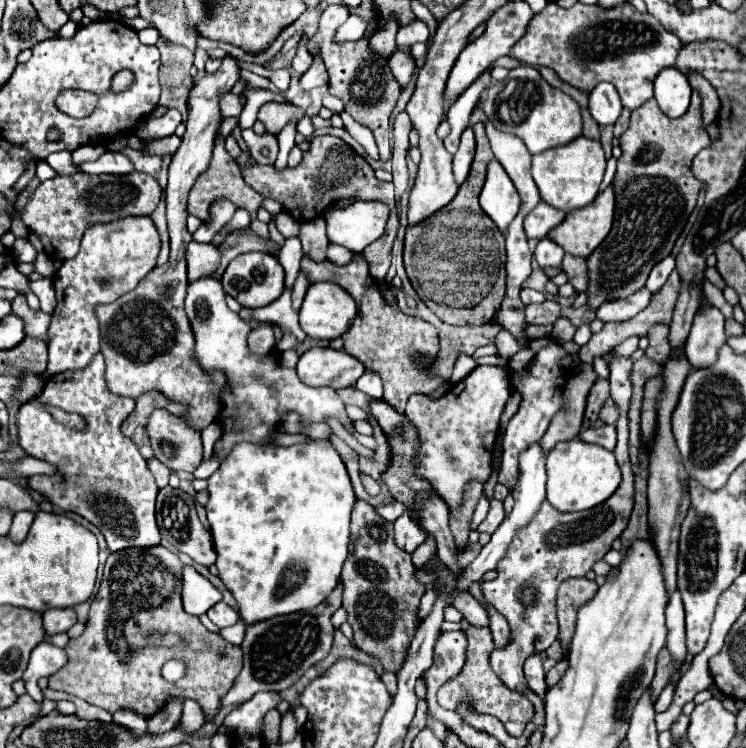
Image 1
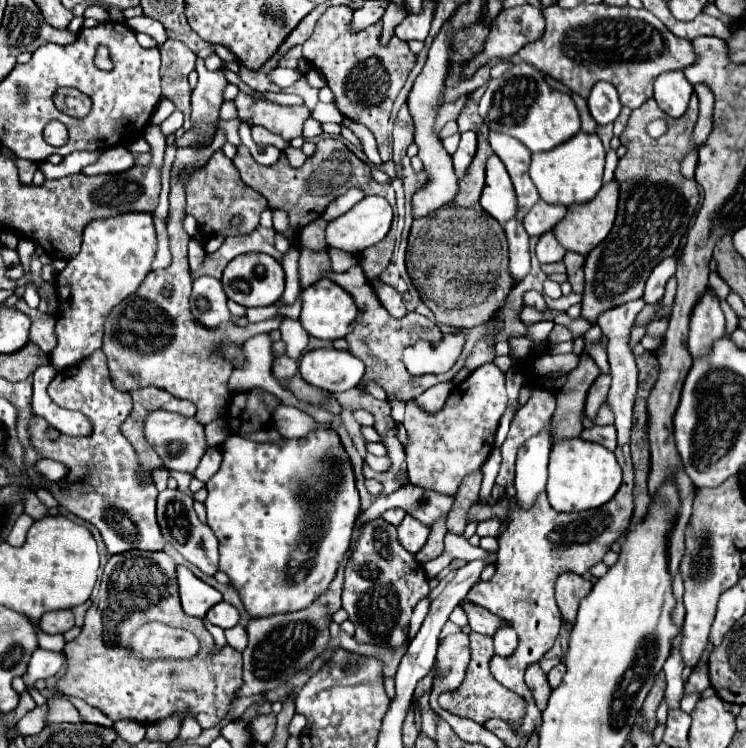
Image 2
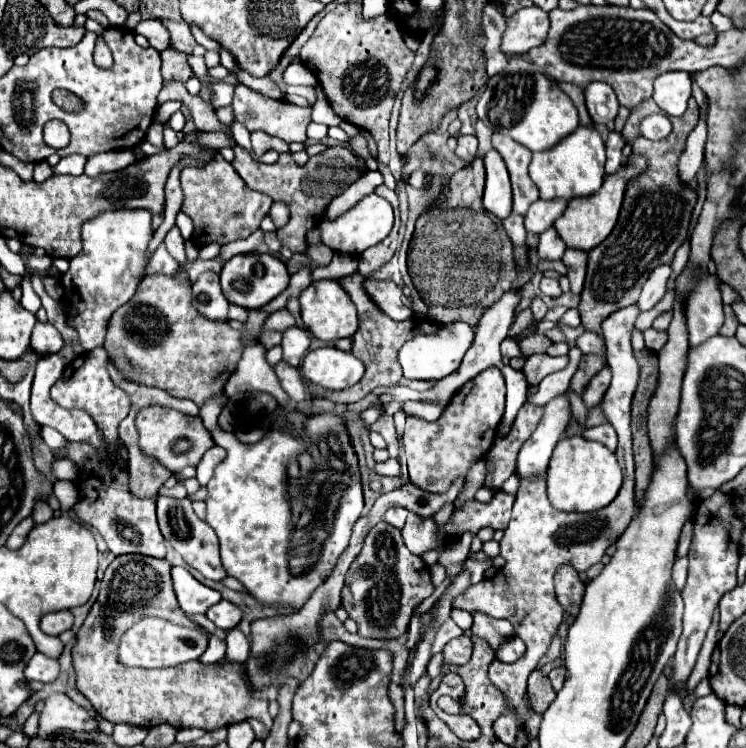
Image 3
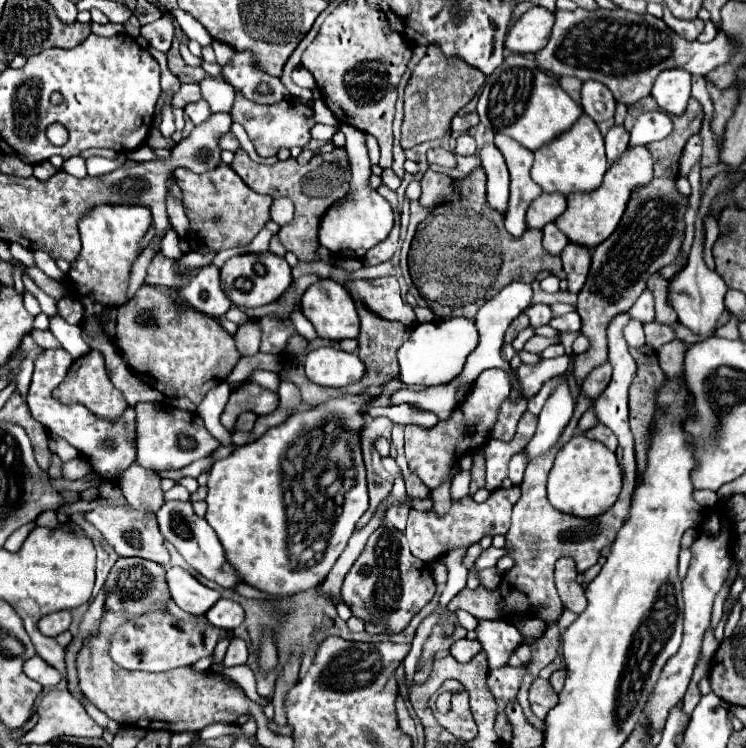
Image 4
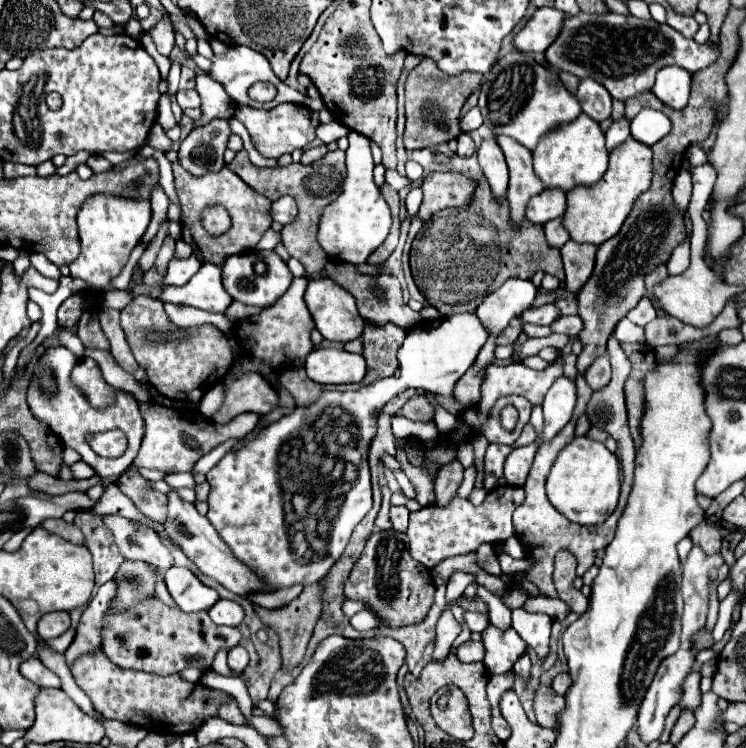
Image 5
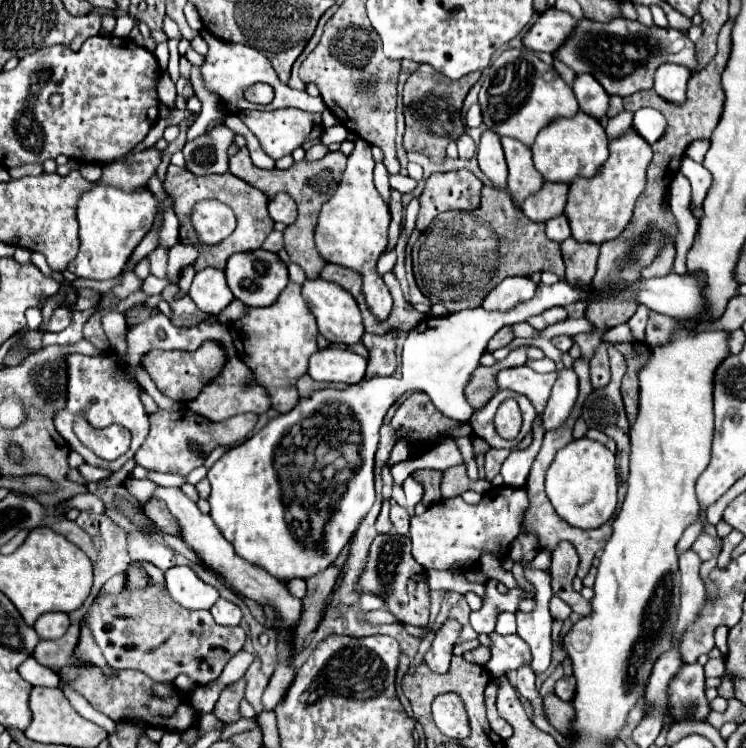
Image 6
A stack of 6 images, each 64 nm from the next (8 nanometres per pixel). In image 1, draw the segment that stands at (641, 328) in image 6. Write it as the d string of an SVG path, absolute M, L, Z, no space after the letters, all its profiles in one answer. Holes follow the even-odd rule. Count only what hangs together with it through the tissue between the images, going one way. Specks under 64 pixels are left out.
M666 256L662 262L658 262L652 268L652 272L648 276L648 282L646 282L646 288L650 290L650 294L660 292L660 288L666 284L672 270L674 270L674 256Z

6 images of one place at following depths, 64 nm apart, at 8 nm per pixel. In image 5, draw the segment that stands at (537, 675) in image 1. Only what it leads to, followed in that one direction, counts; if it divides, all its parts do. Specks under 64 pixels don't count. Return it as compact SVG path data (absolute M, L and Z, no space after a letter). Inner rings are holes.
M540 686L536 692L534 710L540 726L556 730L558 728L556 716L564 710L564 698L560 698L550 686Z

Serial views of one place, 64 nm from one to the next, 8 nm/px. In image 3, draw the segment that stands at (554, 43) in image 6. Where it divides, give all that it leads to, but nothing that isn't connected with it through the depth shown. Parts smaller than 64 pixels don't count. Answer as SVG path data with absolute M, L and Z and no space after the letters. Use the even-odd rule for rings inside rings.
M522 8L512 18L506 20L506 32L502 38L502 52L512 54L526 54L530 48L544 44L548 36L550 20L548 14L538 8Z

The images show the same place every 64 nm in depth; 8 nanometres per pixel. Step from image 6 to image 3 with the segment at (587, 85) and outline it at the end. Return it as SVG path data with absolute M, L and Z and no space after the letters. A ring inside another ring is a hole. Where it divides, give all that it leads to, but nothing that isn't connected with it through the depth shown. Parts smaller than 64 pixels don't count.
M592 82L584 88L586 108L594 124L606 124L618 114L618 100L614 90L604 82Z

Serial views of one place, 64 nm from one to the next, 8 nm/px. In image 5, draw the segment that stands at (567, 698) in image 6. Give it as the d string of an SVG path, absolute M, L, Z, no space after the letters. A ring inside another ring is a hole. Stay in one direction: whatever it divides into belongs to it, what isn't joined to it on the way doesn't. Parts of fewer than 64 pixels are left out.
M562 672L562 674L558 674L558 676L554 678L554 682L552 682L552 688L554 688L554 692L556 692L556 694L564 696L564 694L568 692L570 684L572 684L572 678L570 678L570 674Z

